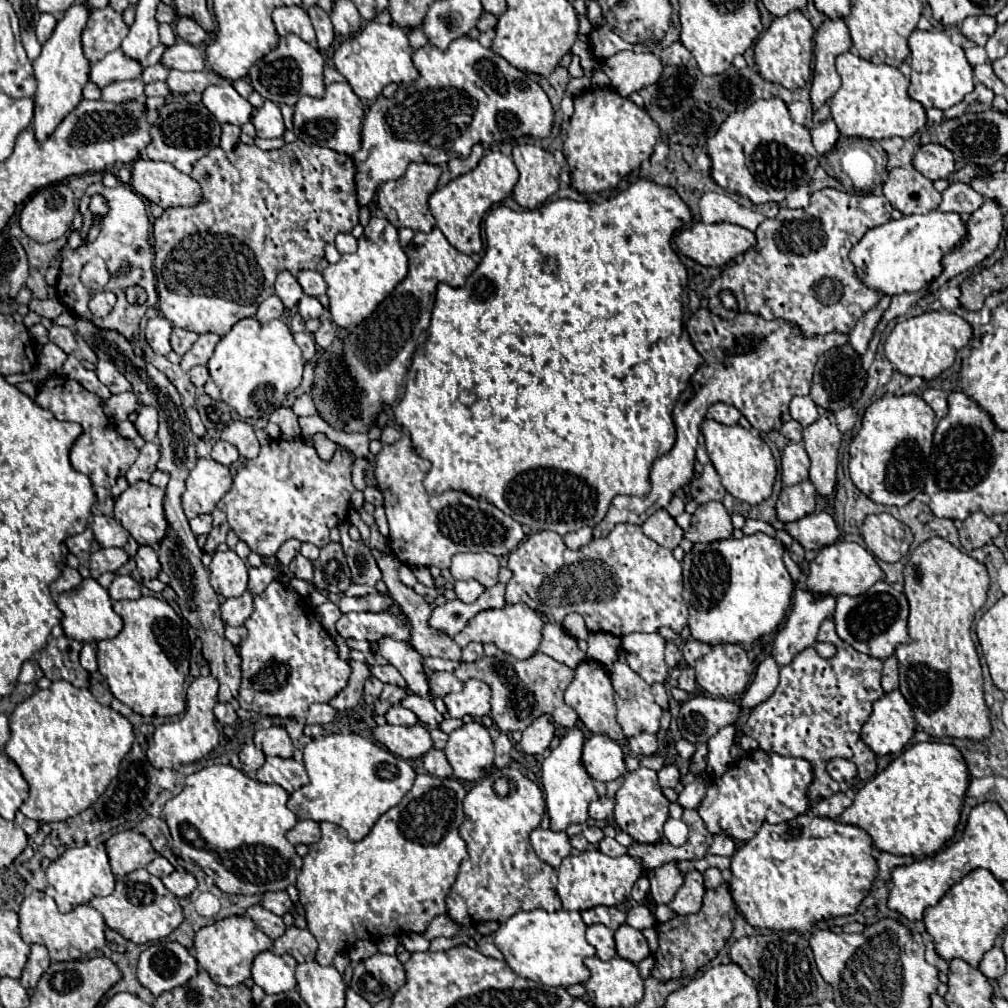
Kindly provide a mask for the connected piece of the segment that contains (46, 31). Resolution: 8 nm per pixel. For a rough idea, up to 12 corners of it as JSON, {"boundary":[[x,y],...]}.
{"boundary":[[41,13],[37,41],[45,43],[55,29],[53,15]]}

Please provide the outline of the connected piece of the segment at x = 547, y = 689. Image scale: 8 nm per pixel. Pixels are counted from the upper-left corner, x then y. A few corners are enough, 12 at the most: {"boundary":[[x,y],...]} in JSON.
{"boundary":[[537,651],[459,663],[459,681],[491,687],[491,719],[503,733],[541,715],[573,729],[563,691],[575,671]]}

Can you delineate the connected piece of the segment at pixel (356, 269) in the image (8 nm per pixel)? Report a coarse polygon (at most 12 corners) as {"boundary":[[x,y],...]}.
{"boundary":[[371,217],[323,271],[331,317],[357,327],[407,275],[397,229]]}

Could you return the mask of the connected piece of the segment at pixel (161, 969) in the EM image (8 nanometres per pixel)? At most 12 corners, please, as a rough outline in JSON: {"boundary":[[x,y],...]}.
{"boundary":[[179,943],[147,947],[137,979],[155,997],[187,983],[197,961]]}

